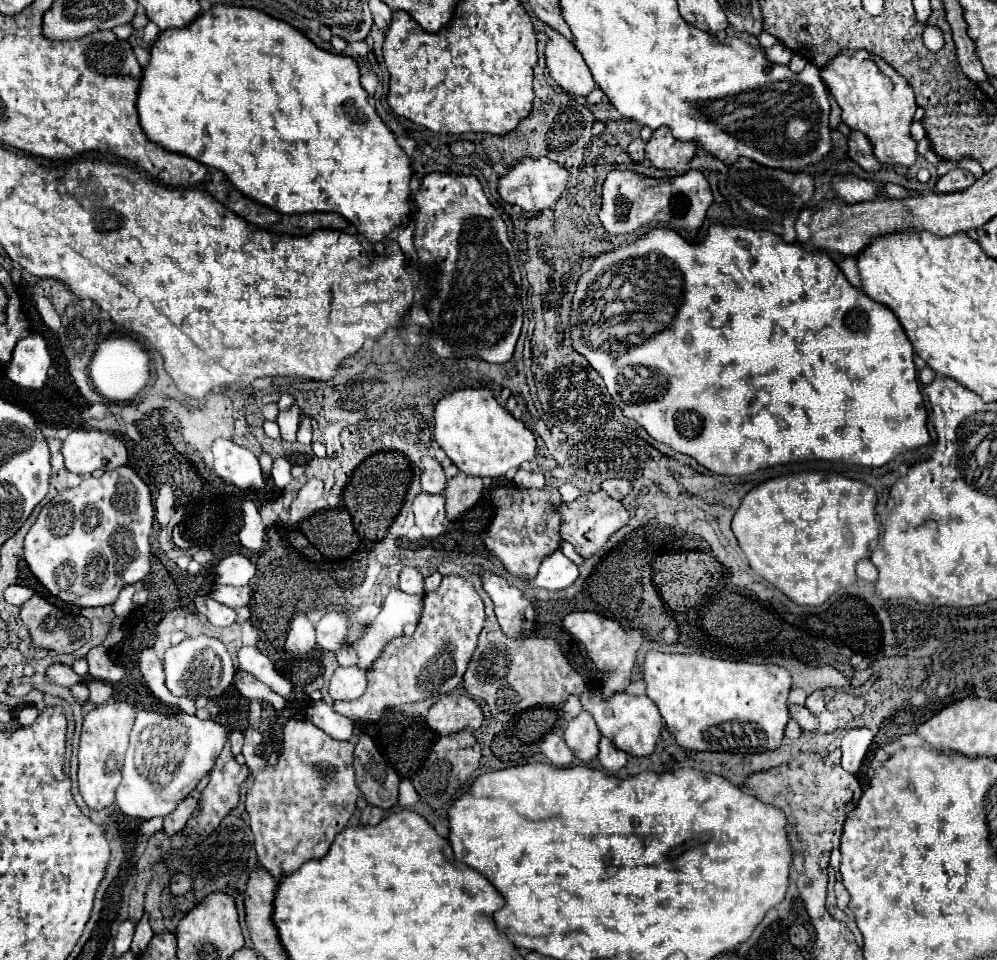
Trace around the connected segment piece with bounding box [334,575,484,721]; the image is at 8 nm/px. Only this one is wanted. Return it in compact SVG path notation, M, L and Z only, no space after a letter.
M444 577L436 591L426 593L416 633L392 639L368 669L368 687L364 695L356 701L338 701L334 703L334 709L350 719L378 721L384 711L396 705L450 693L462 683L462 675L478 645L482 625L484 605L480 595L462 577Z

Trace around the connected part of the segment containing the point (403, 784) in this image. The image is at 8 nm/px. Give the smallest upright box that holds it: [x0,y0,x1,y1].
[398,779,420,809]

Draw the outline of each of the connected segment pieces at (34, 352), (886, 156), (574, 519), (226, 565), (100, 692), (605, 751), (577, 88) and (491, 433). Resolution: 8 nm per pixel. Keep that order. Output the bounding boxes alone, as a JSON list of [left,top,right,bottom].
[[6,333,52,389],[820,51,918,165],[558,491,630,557],[216,553,254,585],[86,679,112,705],[598,737,628,773],[546,31,596,97],[434,389,536,479]]

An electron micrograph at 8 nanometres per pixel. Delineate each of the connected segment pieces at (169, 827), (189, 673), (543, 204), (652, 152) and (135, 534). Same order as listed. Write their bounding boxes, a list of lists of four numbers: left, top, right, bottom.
[[164,795,200,835],[164,637,234,697],[498,157,570,211],[646,127,696,169],[24,467,152,607]]

